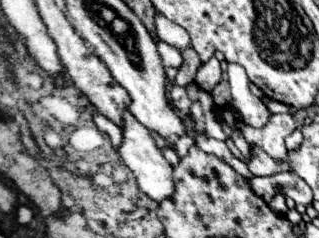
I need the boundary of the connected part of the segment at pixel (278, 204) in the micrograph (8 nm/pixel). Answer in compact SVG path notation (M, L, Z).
M281 192L275 194L275 198L269 202L269 208L271 208L275 214L279 214L279 216L285 216L285 214L289 212L289 208L287 208L287 204L285 204L285 196L283 196Z

